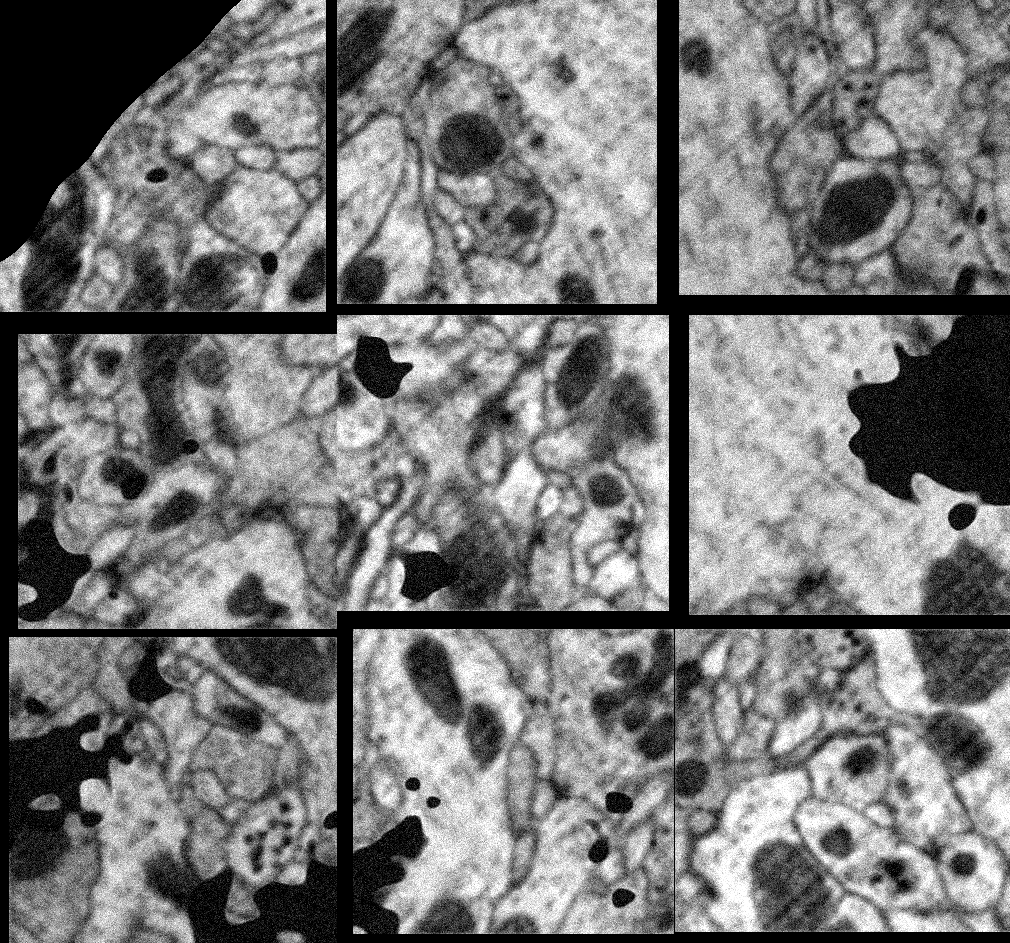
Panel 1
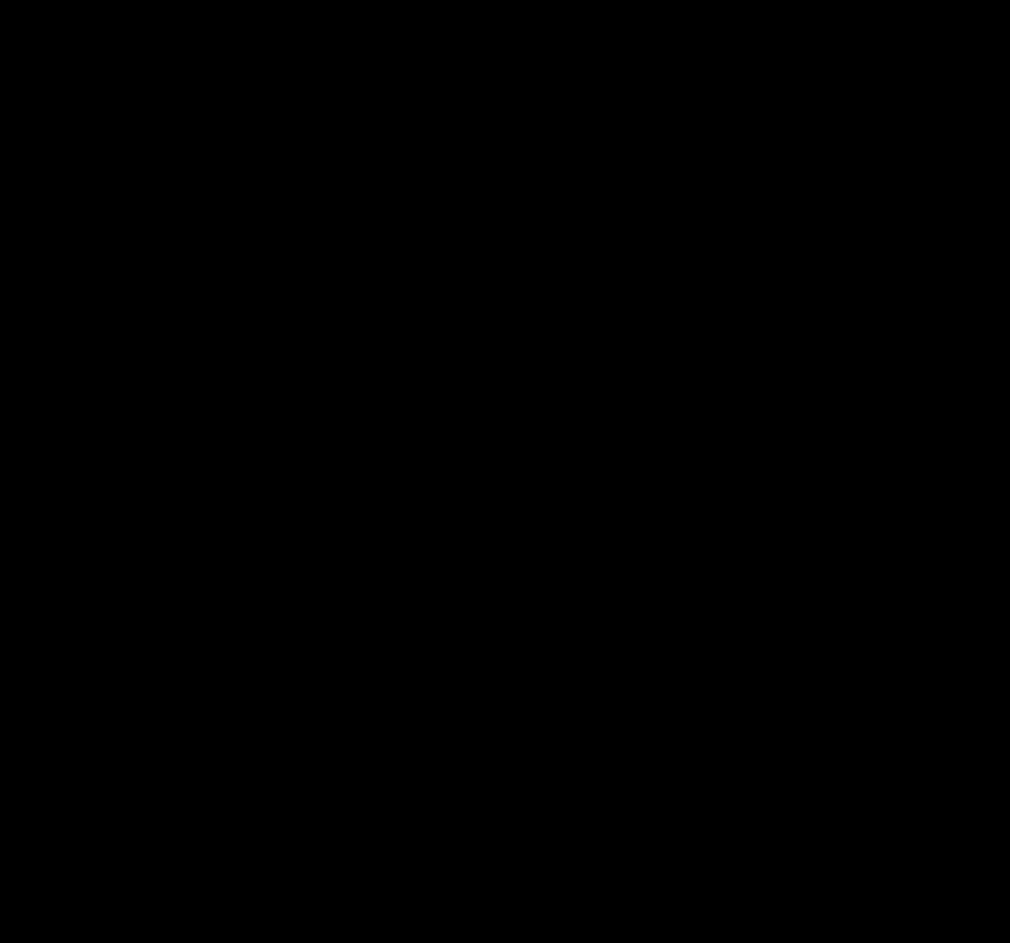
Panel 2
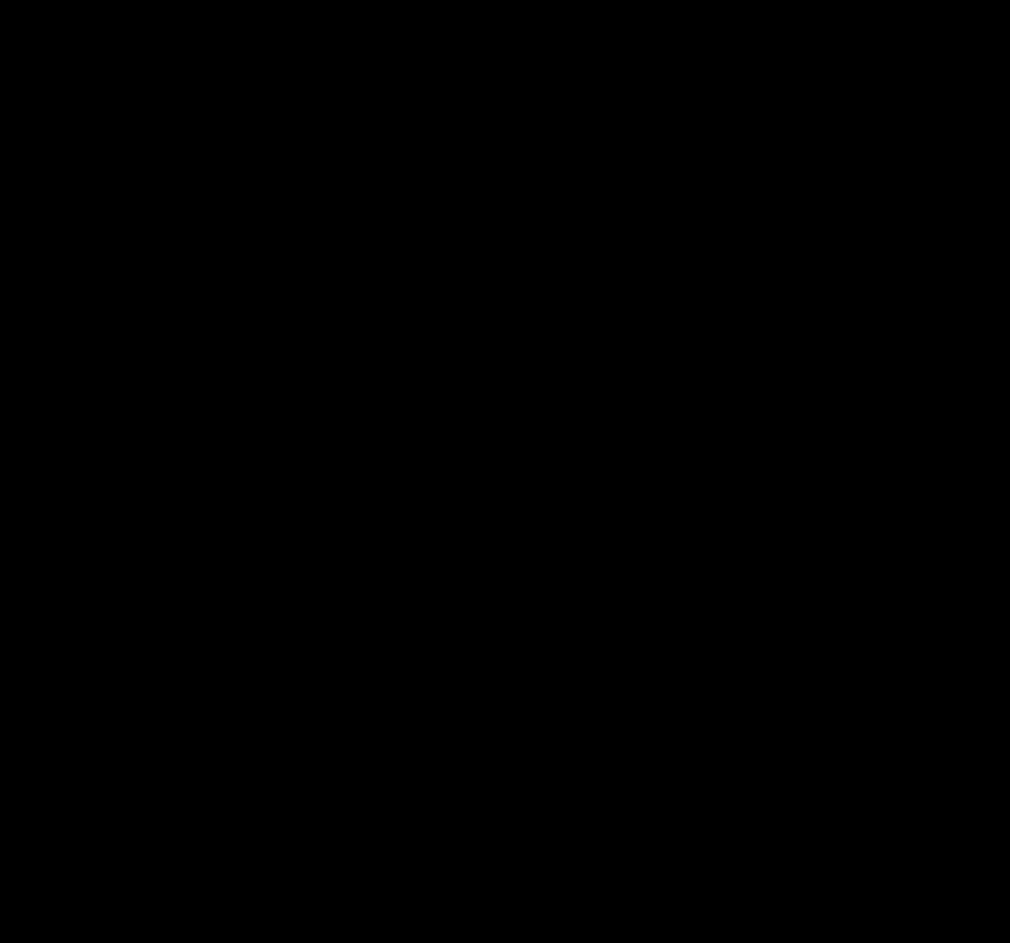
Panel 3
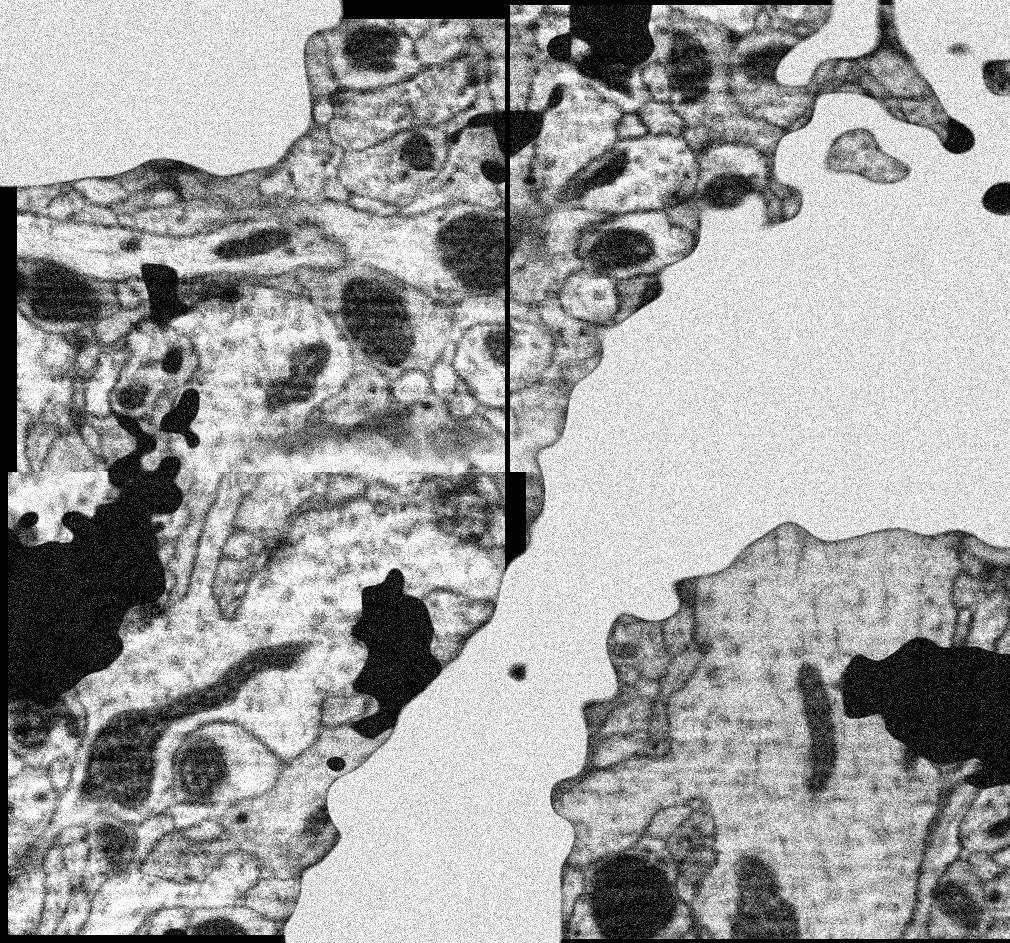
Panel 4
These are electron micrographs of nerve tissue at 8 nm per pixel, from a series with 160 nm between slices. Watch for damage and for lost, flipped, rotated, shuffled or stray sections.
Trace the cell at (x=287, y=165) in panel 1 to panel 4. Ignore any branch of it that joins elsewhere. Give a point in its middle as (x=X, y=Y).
(x=660, y=117)

